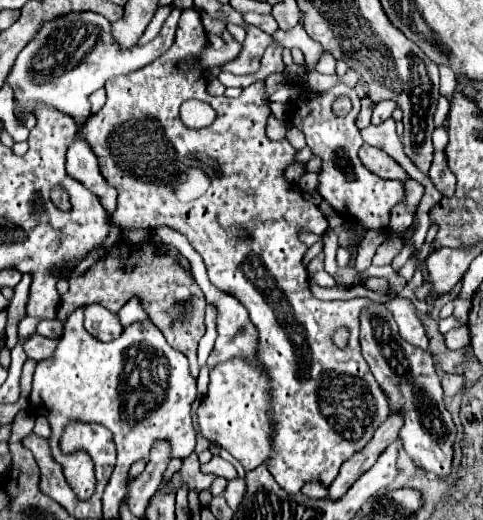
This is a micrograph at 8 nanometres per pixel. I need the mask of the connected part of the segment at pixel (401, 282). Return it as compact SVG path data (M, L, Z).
M371 265L370 268L362 272L362 278L384 277L389 281L389 290L399 294L405 287L406 281L399 276L393 268L388 266L378 267Z

